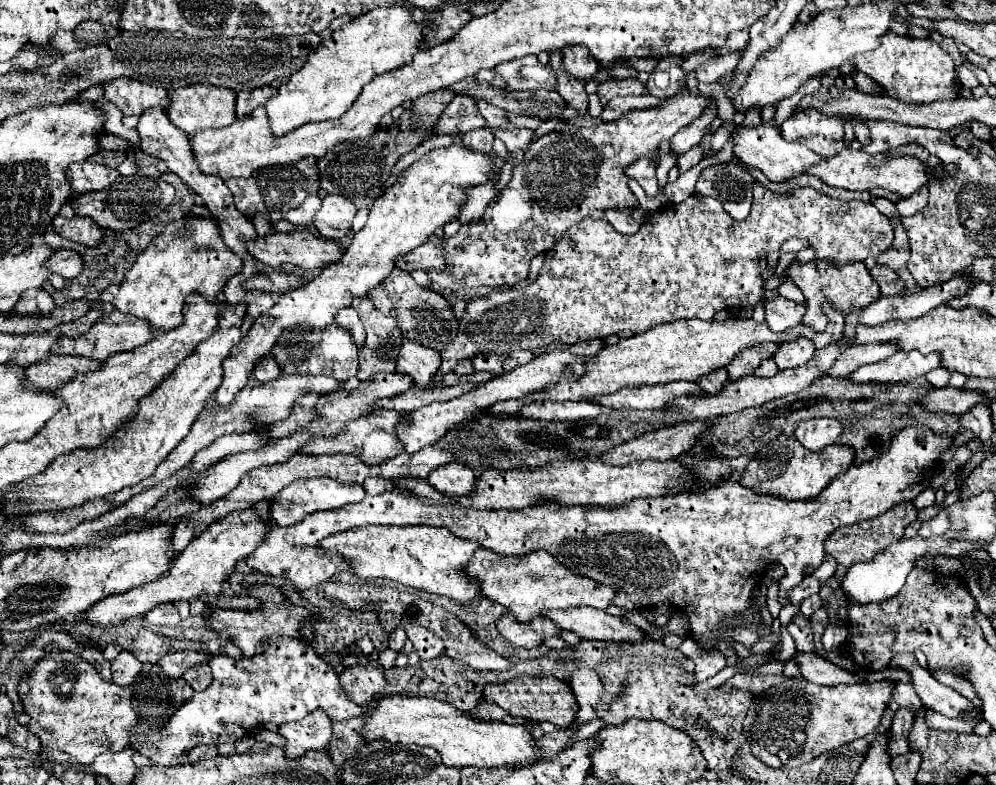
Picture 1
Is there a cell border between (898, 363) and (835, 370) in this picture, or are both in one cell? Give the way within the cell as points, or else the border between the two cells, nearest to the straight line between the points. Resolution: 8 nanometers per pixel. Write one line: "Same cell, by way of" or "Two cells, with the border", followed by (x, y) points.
Two cells, with the border (846, 378), (861, 366), (886, 360), (899, 352), (899, 350)

